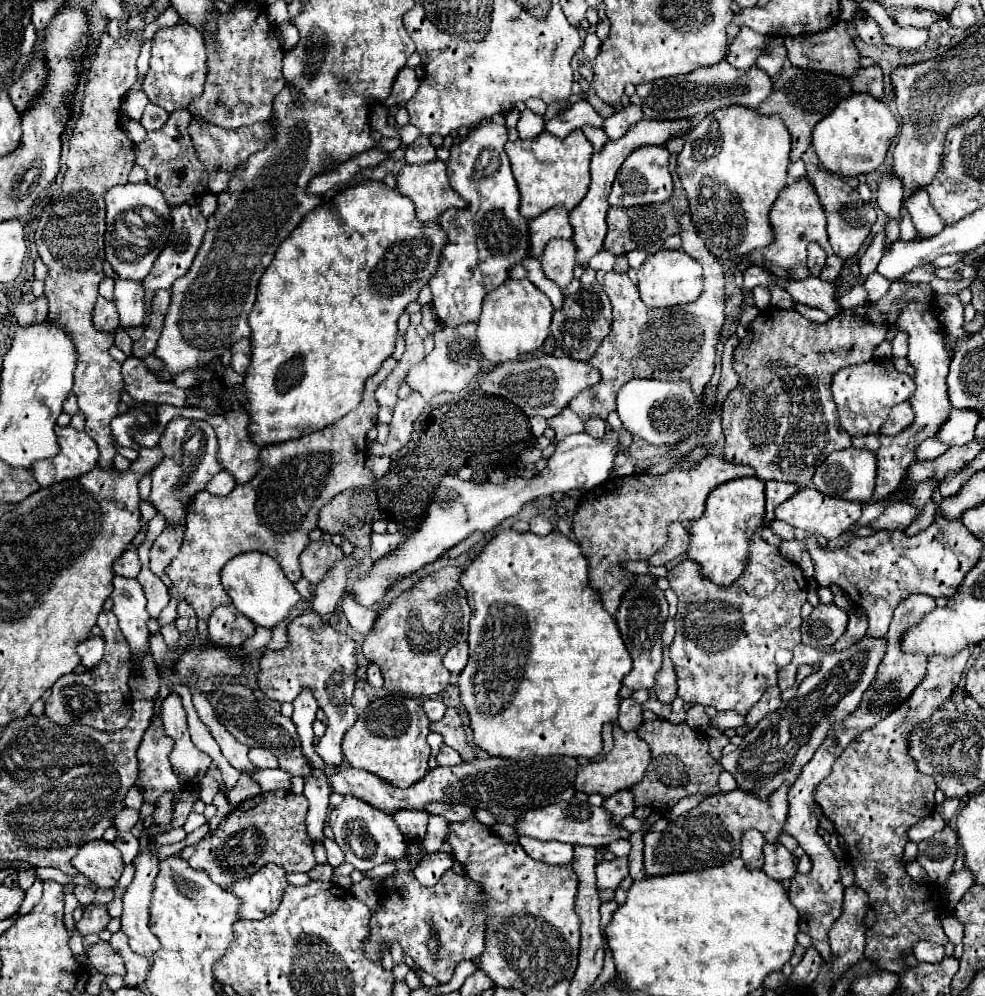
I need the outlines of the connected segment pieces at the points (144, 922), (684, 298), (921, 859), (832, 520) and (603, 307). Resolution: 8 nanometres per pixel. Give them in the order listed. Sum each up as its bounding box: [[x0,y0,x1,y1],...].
[[121,846,159,956],[639,250,703,308],[917,824,957,884],[775,486,861,540],[551,282,611,360]]

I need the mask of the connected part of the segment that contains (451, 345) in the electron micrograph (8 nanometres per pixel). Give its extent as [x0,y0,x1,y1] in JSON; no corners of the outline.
[405,322,483,402]

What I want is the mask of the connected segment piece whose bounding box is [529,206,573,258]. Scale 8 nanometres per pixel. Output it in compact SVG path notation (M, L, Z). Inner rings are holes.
M563 206L551 208L547 214L529 220L531 232L531 252L529 258L539 258L551 238L571 238L573 228L567 220L567 210Z

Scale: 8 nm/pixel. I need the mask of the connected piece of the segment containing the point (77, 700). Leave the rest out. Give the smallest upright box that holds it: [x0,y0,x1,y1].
[45,610,131,732]

